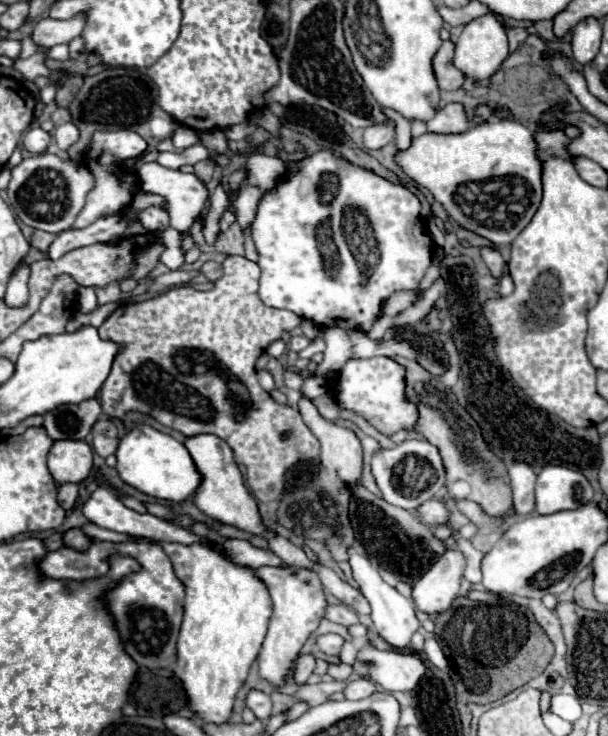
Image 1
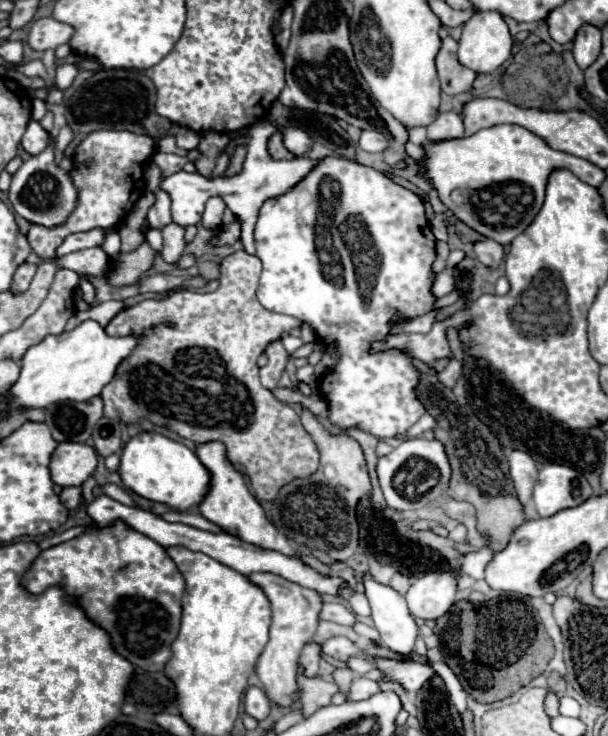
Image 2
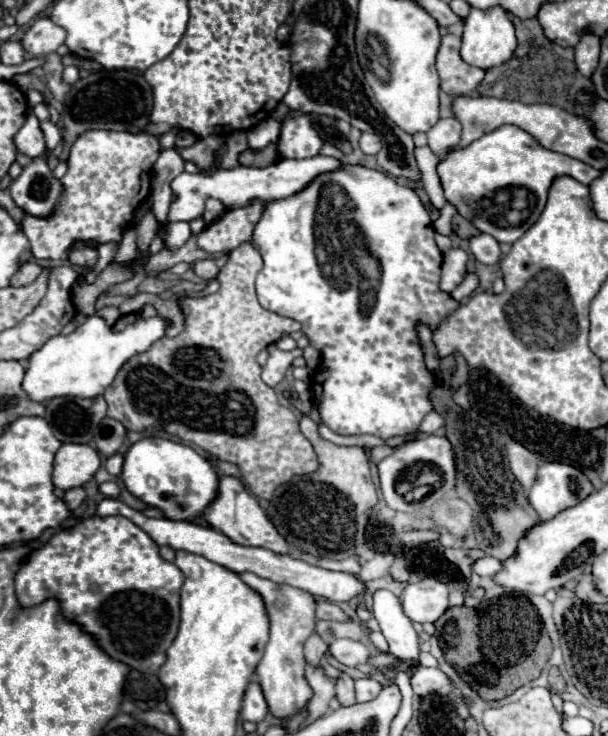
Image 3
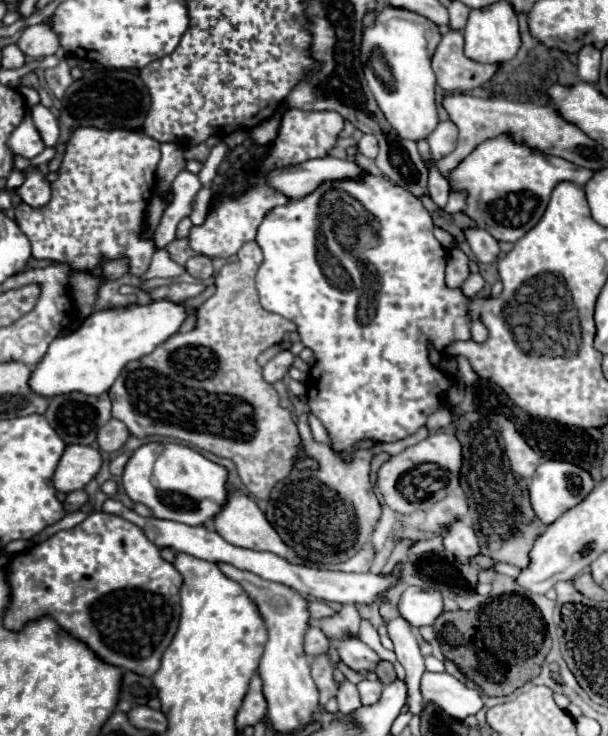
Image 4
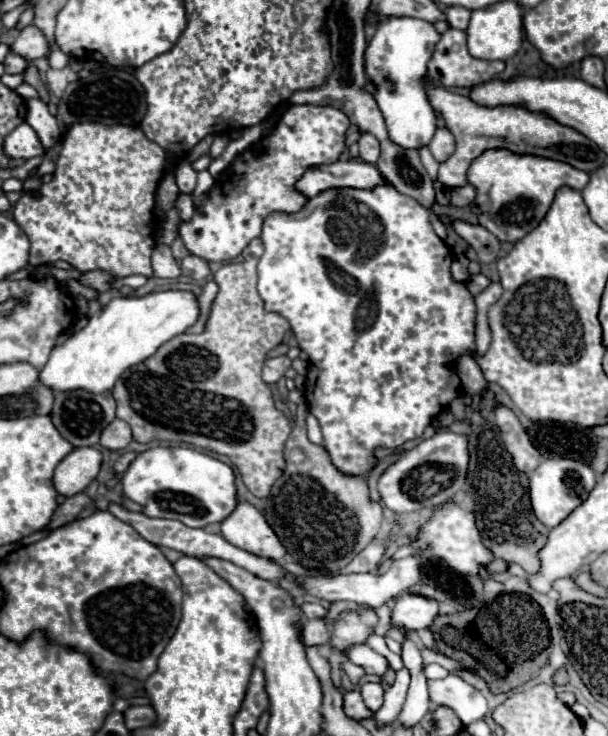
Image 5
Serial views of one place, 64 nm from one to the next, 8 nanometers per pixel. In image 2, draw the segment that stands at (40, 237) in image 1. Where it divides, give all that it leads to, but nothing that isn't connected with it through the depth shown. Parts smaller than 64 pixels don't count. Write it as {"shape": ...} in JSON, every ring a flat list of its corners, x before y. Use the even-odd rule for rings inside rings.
{"shape":[[98,130,90,132,74,152,74,166,70,170,70,180,78,190,76,208,70,212,68,220,60,226,46,228,40,224,30,224,28,242,30,248,42,260,56,260,58,246,74,232,90,232,92,228,102,228,106,234,116,232,118,222,128,216,136,200,144,194,144,164,152,160,156,150,154,138,134,132,118,130]]}

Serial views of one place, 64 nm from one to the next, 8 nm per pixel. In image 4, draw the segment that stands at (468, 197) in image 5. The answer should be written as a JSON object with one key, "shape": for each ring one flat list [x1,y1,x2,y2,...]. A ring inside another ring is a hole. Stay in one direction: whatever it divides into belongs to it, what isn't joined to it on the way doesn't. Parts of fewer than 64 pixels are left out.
{"shape":[[454,190,450,194,450,200,448,200,448,204,446,204,444,210,450,212,450,214,464,210,466,208,466,198,468,198,468,192,466,190]]}

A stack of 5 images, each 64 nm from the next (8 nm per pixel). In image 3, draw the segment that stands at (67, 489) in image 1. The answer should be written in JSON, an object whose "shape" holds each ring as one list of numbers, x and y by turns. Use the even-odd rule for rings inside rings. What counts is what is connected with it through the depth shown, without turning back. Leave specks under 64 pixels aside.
{"shape":[[72,488,72,490,68,490,68,492,64,494,64,502,66,502,66,506,68,506,70,510,76,510,84,500,86,500,84,488]]}

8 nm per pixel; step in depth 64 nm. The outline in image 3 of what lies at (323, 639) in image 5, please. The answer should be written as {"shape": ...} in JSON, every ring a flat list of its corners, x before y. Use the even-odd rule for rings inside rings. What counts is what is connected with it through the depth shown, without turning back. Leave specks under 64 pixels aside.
{"shape":[[314,632,308,636,308,640,304,642,304,658,308,664,318,664,328,652,328,644]]}

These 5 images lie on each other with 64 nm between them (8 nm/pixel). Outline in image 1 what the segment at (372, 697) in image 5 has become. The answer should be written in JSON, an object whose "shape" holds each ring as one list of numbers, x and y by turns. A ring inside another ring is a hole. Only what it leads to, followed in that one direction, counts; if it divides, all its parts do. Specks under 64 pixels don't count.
{"shape":[[354,678,346,684,344,694,348,700,362,700,368,698,370,694,374,694,378,690,378,686,374,682,370,682,368,678]]}

